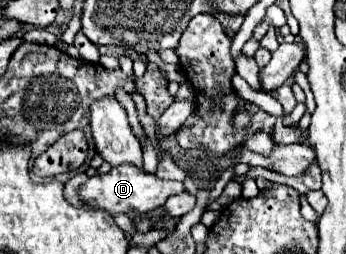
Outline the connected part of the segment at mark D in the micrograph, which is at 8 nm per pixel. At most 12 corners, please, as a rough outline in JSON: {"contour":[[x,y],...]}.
{"contour":[[132,165],[90,177],[78,197],[110,215],[144,215],[186,189]]}

